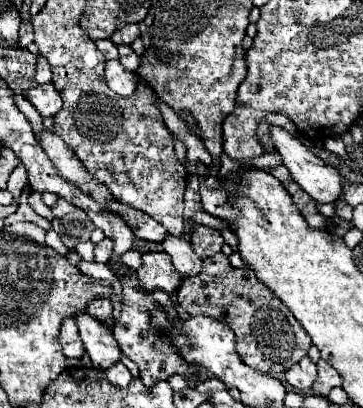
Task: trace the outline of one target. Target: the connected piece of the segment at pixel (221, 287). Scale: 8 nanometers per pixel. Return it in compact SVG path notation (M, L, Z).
M222 252L205 259L203 271L197 277L183 279L181 287L177 289L177 305L191 317L205 315L205 317L219 319L221 323L231 327L231 331L235 333L235 339L237 339L237 355L241 355L245 365L249 365L255 371L261 371L265 375L273 375L273 377L281 375L283 371L293 367L299 359L303 359L311 347L311 339L305 333L305 329L297 323L297 319L291 315L291 311L273 295L273 291L269 291L269 287L265 287L255 277L255 271L249 267L241 267L241 269L233 267L227 255Z

